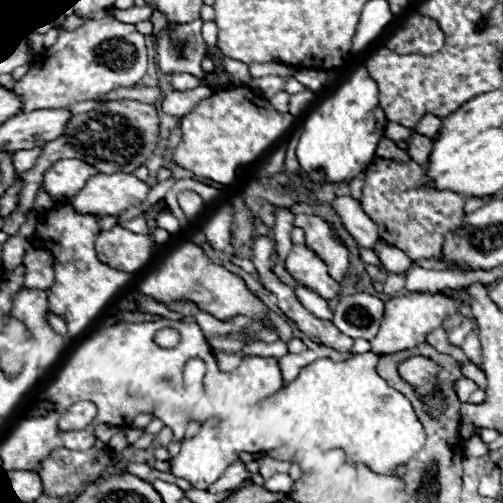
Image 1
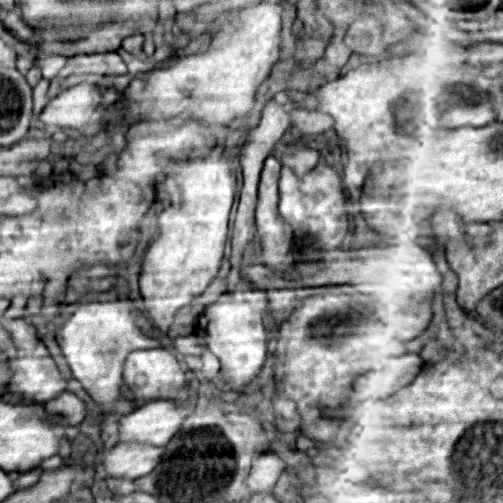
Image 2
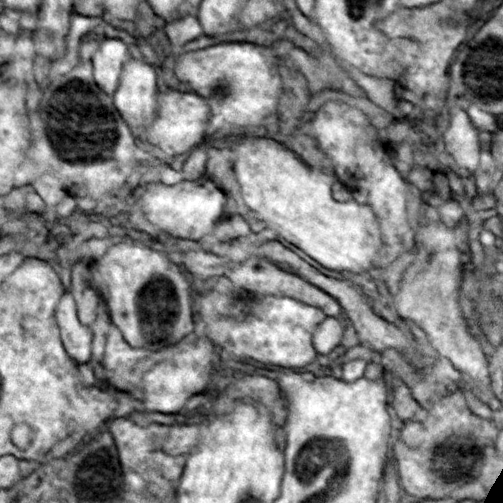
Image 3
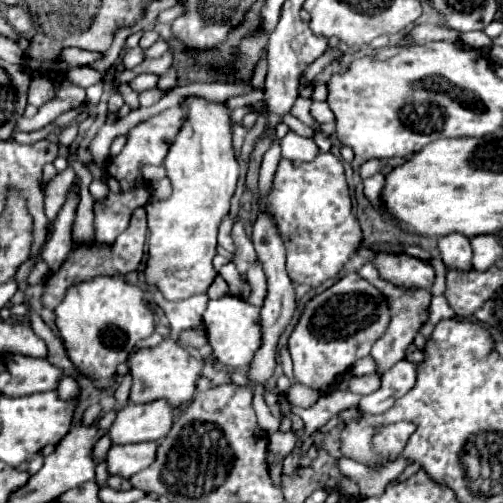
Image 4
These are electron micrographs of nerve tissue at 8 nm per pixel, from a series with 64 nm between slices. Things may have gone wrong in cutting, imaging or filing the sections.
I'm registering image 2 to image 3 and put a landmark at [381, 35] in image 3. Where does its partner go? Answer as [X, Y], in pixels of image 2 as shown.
[0, 222]

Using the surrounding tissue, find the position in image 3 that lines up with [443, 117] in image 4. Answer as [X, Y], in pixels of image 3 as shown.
[303, 480]

